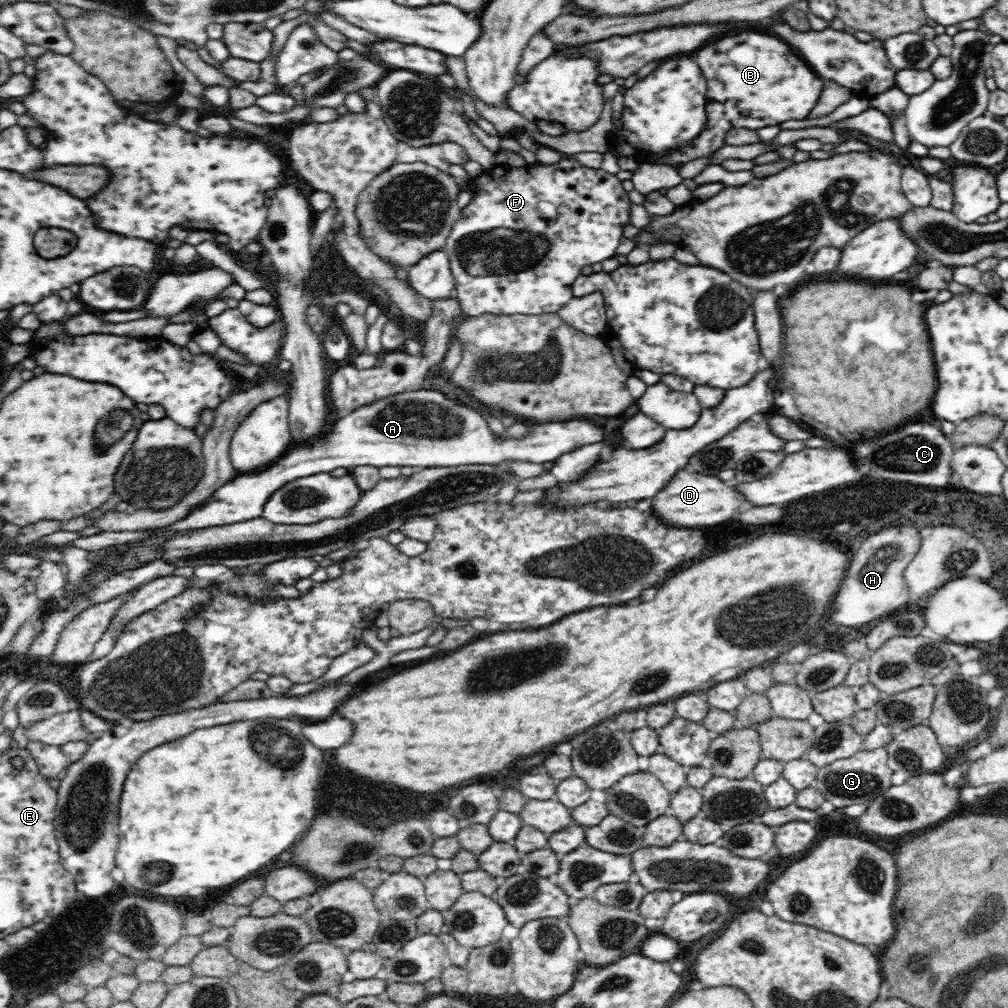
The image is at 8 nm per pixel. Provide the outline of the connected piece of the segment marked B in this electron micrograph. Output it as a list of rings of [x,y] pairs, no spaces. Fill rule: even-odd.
[[[742,32],[736,36],[716,38],[716,42],[696,50],[697,66],[706,79],[706,126],[692,142],[674,150],[645,157],[652,164],[664,164],[678,169],[687,162],[706,157],[725,145],[725,134],[735,128],[758,130],[765,126],[780,126],[788,120],[804,120],[820,98],[824,78],[790,50],[788,44],[766,34]]]

